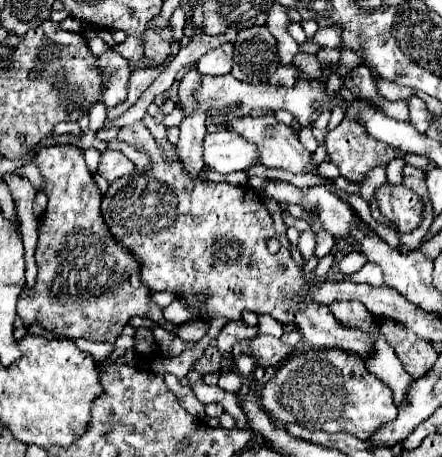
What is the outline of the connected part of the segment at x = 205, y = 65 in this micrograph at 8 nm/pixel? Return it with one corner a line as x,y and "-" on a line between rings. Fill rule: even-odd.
222,43
216,49
210,49
204,53
198,61
198,71
202,75
224,75
232,71
232,55
234,47
232,43

